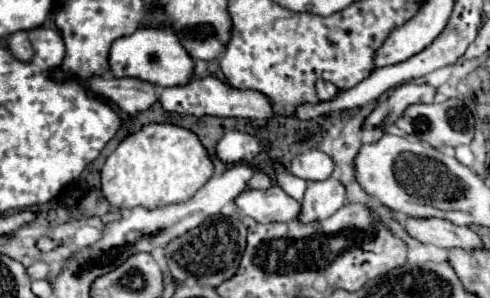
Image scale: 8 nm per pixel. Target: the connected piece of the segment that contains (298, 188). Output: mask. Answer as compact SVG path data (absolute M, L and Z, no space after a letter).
M273 163L273 169L275 169L275 183L287 193L291 195L293 199L301 201L303 199L303 193L305 193L305 181L291 175L281 163Z

